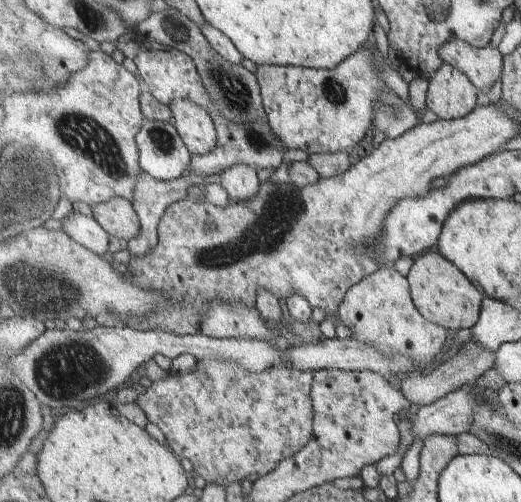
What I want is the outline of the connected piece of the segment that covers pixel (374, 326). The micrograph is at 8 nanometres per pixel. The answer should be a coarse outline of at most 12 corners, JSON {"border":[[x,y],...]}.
{"border":[[392,265],[353,285],[338,316],[358,341],[431,368],[448,331]]}

